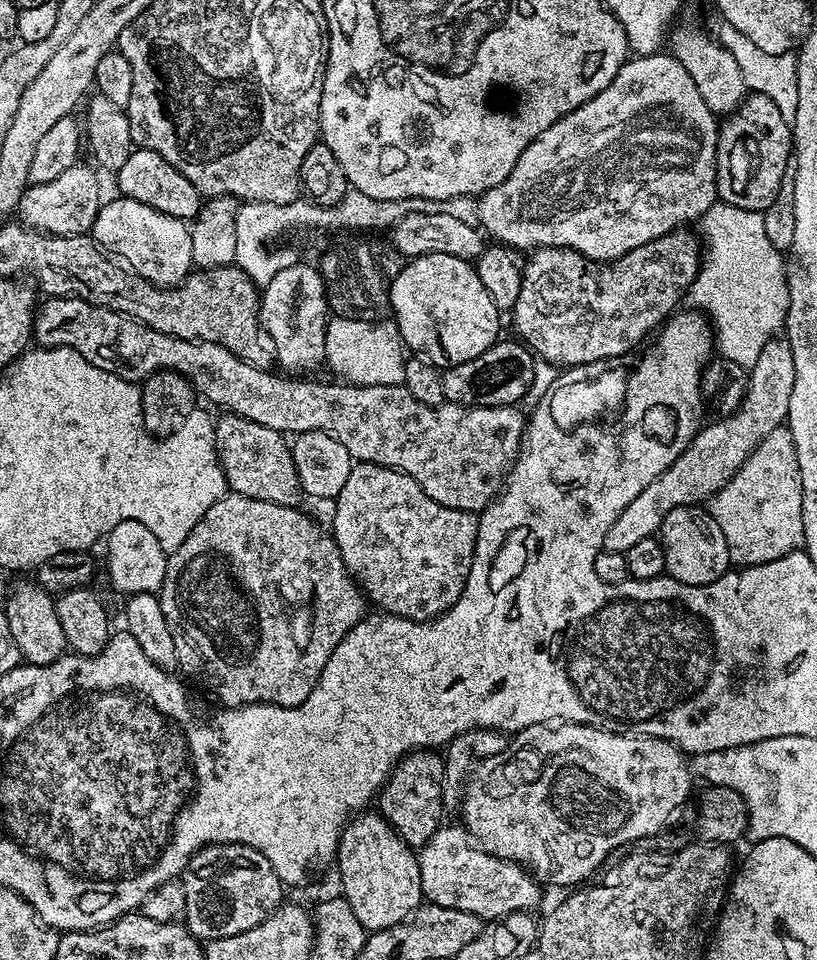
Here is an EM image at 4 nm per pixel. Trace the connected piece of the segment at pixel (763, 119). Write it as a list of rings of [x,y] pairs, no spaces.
[[[749,93],[743,103],[719,125],[716,147],[716,193],[725,204],[763,212],[774,202],[781,180],[789,171],[792,132],[778,106],[766,95]]]

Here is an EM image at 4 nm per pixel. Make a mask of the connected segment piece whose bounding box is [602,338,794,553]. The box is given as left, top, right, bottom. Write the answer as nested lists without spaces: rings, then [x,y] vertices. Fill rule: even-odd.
[[[773,338],[762,346],[758,362],[748,373],[748,389],[744,401],[731,414],[721,415],[713,424],[705,423],[696,433],[688,449],[678,457],[618,518],[607,525],[604,532],[605,552],[622,552],[630,550],[634,542],[650,538],[659,533],[662,522],[670,510],[687,504],[696,506],[715,496],[730,478],[750,458],[750,454],[770,434],[770,430],[781,427],[788,419],[790,410],[790,393],[794,390],[794,354],[790,354],[787,339]]]

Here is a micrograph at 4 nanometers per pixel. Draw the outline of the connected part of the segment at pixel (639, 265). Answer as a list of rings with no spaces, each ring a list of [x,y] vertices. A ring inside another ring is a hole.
[[[684,226],[675,228],[670,234],[646,242],[646,246],[638,246],[638,250],[630,250],[630,254],[611,262],[591,260],[569,248],[535,249],[528,264],[526,260],[523,265],[522,290],[518,290],[518,302],[514,302],[510,313],[515,335],[537,357],[561,369],[609,360],[639,349],[677,311],[676,303],[683,296],[685,299],[700,272],[702,244],[695,231],[687,231],[690,230]]]

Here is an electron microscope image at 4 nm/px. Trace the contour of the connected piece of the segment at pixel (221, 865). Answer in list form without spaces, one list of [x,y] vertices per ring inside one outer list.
[[[209,844],[198,849],[188,860],[182,883],[186,890],[186,927],[201,942],[254,930],[258,922],[280,907],[286,892],[266,854],[245,844]]]

